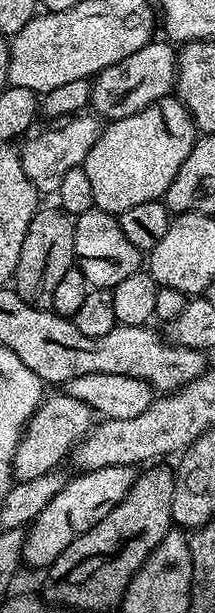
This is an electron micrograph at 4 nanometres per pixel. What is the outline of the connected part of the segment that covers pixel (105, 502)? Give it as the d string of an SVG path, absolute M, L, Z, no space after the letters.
M104 466L100 470L82 472L75 480L74 477L67 479L64 490L60 490L60 494L56 494L56 498L52 498L52 502L48 502L34 523L29 525L22 551L23 561L34 568L49 569L76 538L120 506L121 500L132 490L135 477L135 469L131 466Z

